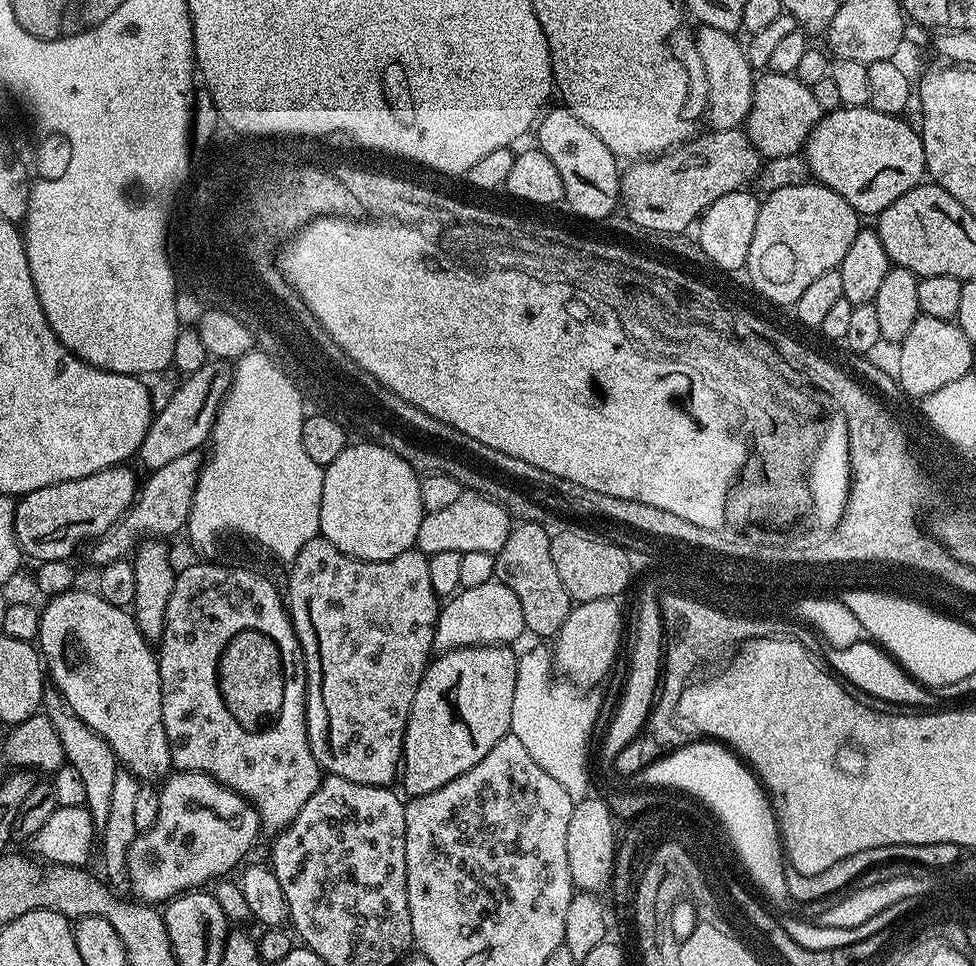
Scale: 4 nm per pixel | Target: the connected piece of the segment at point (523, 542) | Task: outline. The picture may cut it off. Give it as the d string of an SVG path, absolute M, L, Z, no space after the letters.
M517 523L506 538L502 550L495 553L495 579L514 590L522 606L525 629L536 636L552 638L571 614L574 601L566 586L562 586L562 578L558 578L558 569L554 567L552 557L552 536L546 529L544 524Z

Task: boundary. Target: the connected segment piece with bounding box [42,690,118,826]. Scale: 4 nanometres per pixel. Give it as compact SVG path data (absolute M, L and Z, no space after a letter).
M45 691L42 708L50 718L50 722L54 722L54 730L58 730L58 738L62 738L62 748L67 763L72 764L74 770L78 770L78 775L83 779L86 790L86 807L88 813L92 815L92 821L98 826L103 826L106 818L110 818L110 793L118 771L118 761L114 750L110 750L106 738L90 730L90 726L86 726L86 722L82 722L82 718L78 718L78 714L70 710L70 706L63 700L59 692Z

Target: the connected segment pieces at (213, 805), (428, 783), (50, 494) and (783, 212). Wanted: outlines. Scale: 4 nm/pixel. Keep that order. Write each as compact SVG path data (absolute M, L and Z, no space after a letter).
M176 770L159 785L158 791L160 805L156 820L137 835L126 861L126 880L132 883L132 892L136 895L133 897L152 906L163 905L183 892L203 889L207 880L215 882L227 877L231 873L228 871L251 850L256 835L262 832L260 816L248 799L218 783L213 776Z
M482 644L478 648L455 648L441 652L429 663L418 682L410 718L406 722L404 753L400 758L399 783L404 783L409 797L430 794L446 782L454 782L458 774L466 774L470 766L478 766L503 736L509 735L512 726L514 686L516 685L517 653L498 644Z
M117 466L98 470L86 478L74 478L70 482L58 482L42 486L30 494L16 500L14 514L14 534L20 543L21 553L25 557L33 556L36 562L48 560L65 560L72 558L79 544L87 545L102 534L106 534L126 514L126 510L136 500L138 479L128 466Z
M809 182L802 186L786 186L782 190L774 190L767 193L760 200L760 209L758 210L758 226L754 226L754 239L750 242L750 278L754 279L756 284L764 290L764 298L772 296L776 298L779 303L788 300L795 305L798 298L802 298L802 294L806 291L812 283L814 283L821 274L827 272L834 272L839 269L842 258L846 258L846 250L850 250L850 242L854 242L856 233L862 227L862 220L858 213L854 210L854 206L850 206L850 202L846 202L846 198L842 198L842 194L838 194L834 190L830 190L825 184L818 184Z

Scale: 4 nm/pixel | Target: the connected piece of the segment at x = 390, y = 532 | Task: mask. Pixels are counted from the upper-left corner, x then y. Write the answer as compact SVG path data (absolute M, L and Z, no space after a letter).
M375 442L349 443L324 468L320 535L353 560L385 560L409 551L424 517L420 476L398 454Z

